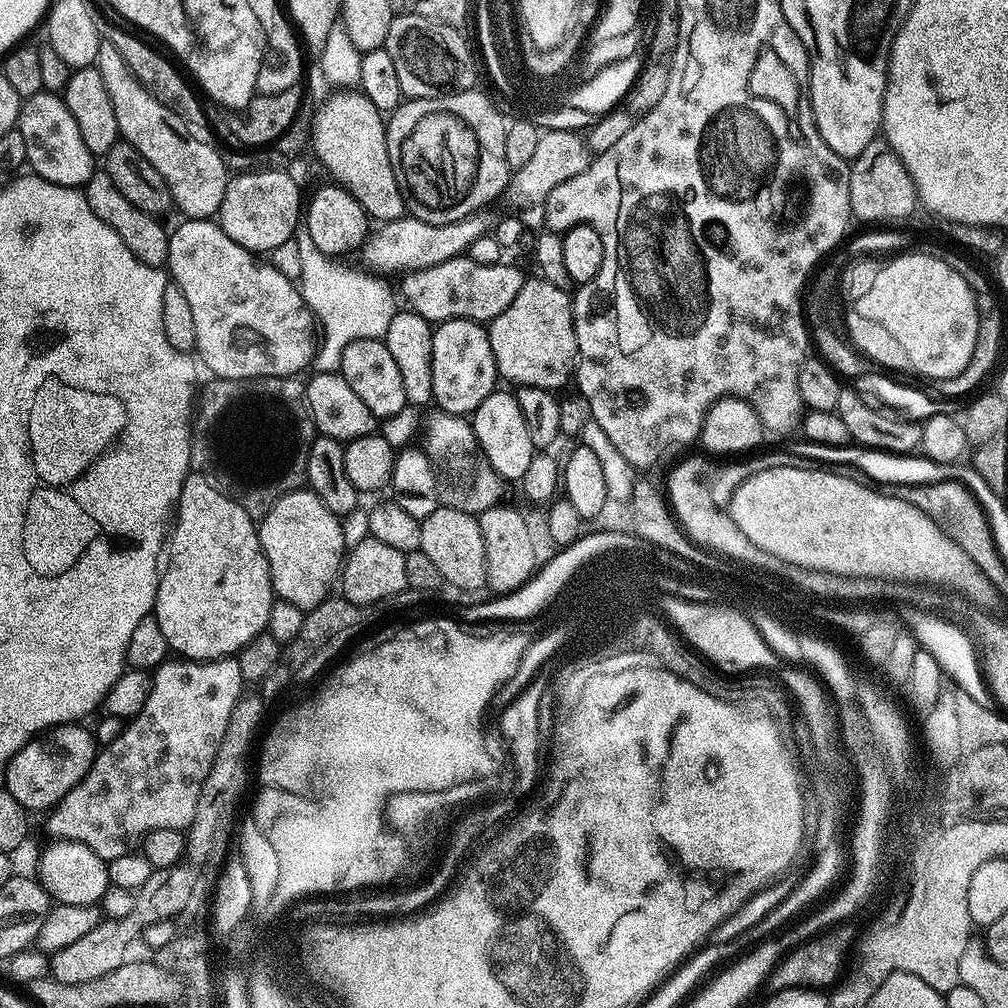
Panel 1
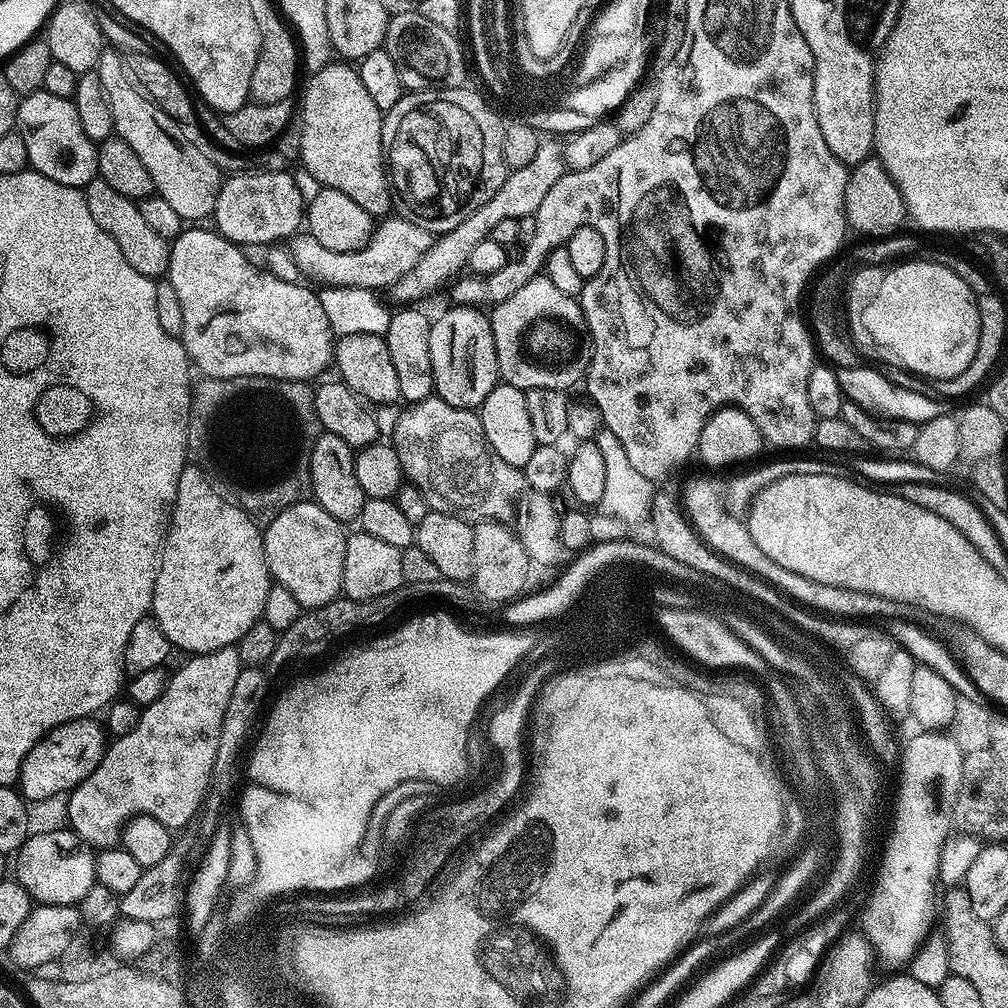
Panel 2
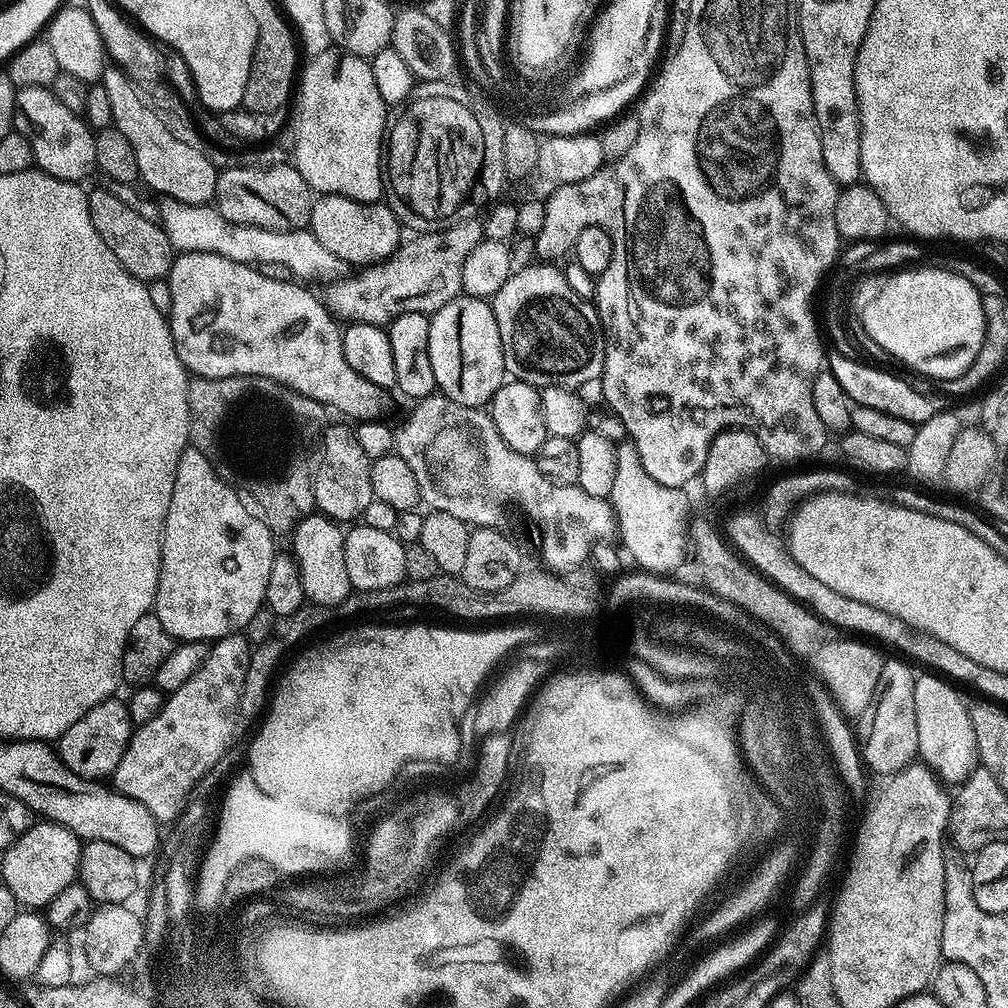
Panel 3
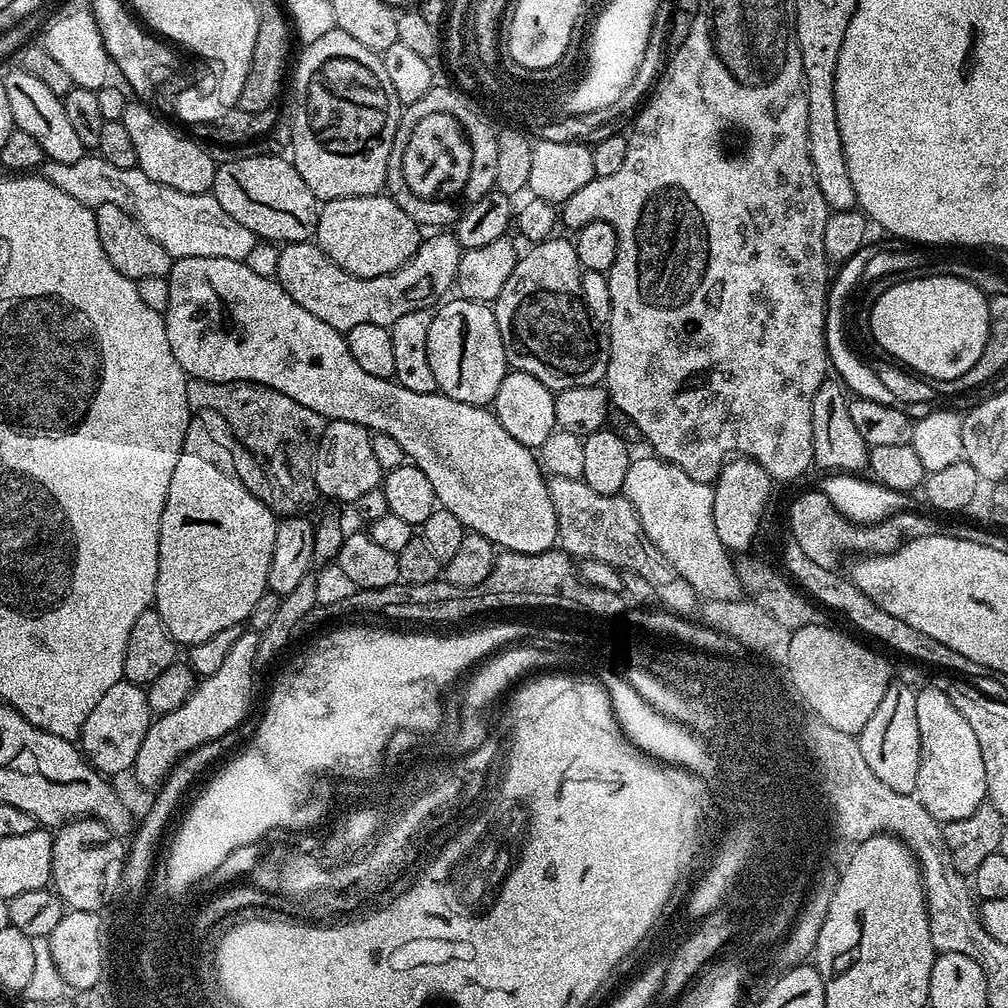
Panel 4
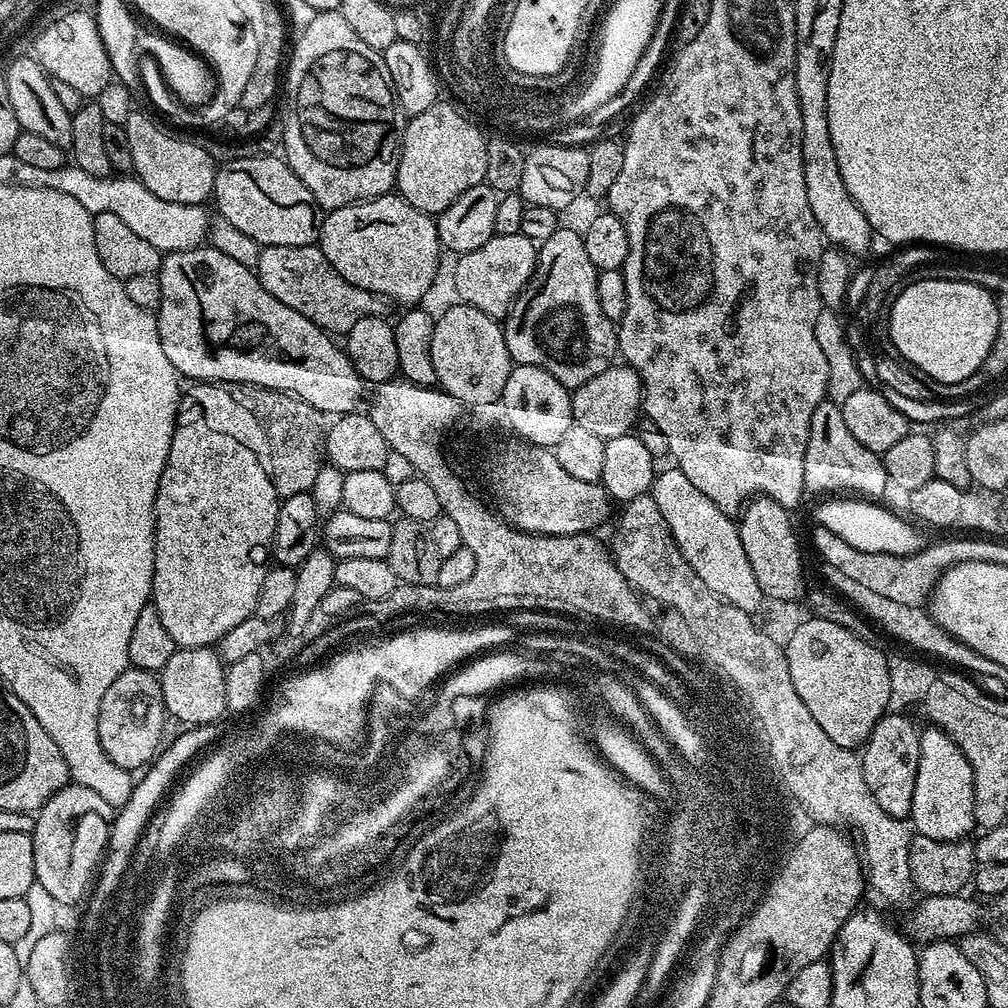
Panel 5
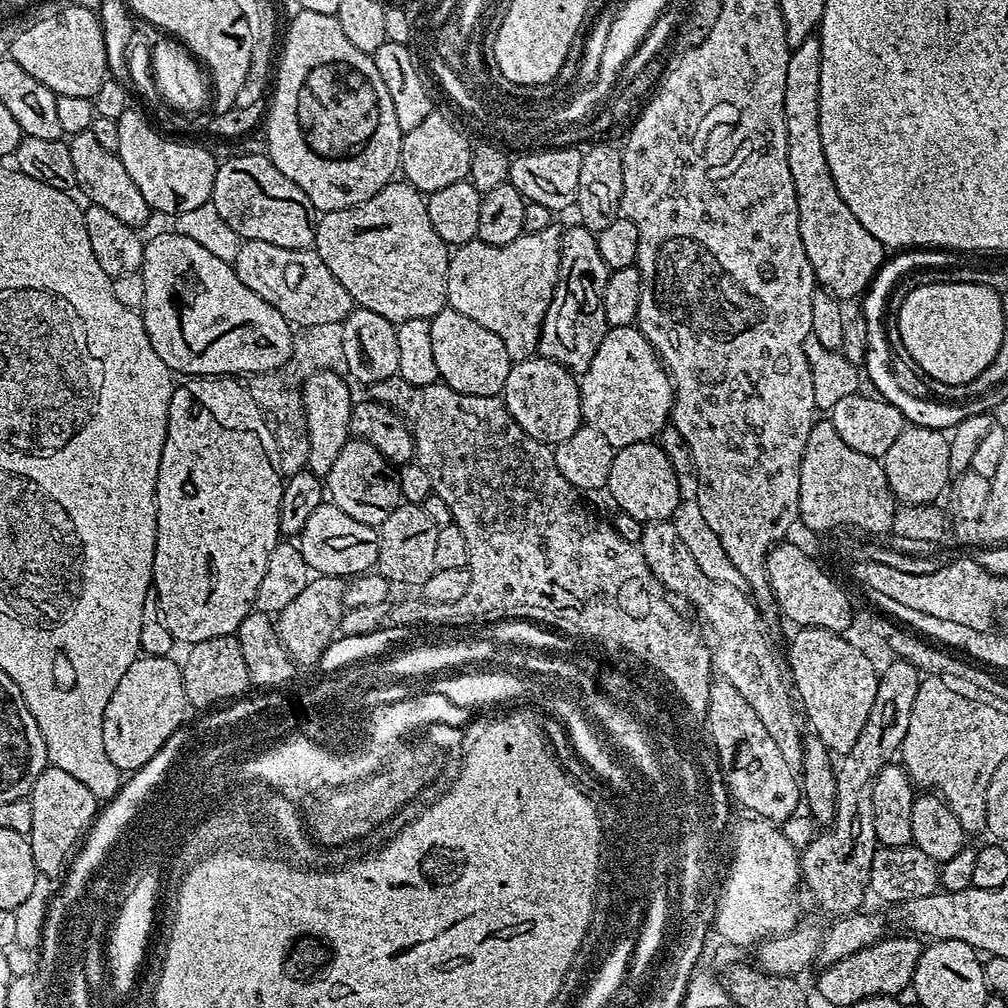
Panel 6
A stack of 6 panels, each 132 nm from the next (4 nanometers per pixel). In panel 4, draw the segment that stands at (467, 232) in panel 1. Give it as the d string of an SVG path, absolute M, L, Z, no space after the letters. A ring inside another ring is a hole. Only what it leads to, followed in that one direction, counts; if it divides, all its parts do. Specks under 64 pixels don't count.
M85 154L78 162L58 162L45 159L38 169L39 175L49 180L58 190L66 190L78 202L87 208L95 209L103 204L119 206L126 210L162 250L166 250L174 258L230 258L245 261L247 255L254 250L258 238L242 222L234 222L222 206L218 206L215 196L211 194L186 194L174 190L170 186L162 186L154 182L142 169L110 166L99 154Z

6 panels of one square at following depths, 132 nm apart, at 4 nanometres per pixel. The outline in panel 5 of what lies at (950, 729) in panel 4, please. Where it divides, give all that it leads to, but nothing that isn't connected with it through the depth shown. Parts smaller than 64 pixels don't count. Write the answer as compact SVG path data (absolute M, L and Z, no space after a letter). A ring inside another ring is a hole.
M935 726L925 727L920 733L918 774L914 778L910 824L919 835L935 840L962 840L971 837L976 828L974 778L970 762L966 762L960 747Z

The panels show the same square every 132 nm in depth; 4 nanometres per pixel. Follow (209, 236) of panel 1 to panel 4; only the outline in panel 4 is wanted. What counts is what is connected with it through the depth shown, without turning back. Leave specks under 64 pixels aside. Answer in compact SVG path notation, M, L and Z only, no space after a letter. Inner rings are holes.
M191 256L190 258L179 258L173 263L172 271L168 273L168 285L170 286L170 306L167 312L163 313L164 329L170 342L170 350L174 358L179 362L180 367L191 378L207 380L210 384L235 385L237 382L247 382L250 384L264 384L267 388L278 390L294 402L302 402L302 406L310 406L319 416L328 420L345 420L346 422L358 422L373 433L394 434L395 443L399 444L405 453L408 452L413 461L423 468L424 473L430 478L430 482L436 491L436 499L450 514L454 514L463 522L465 529L482 534L493 544L509 552L525 552L526 554L538 554L549 551L557 543L558 527L556 515L556 503L552 499L552 492L549 488L549 481L542 471L541 461L533 449L524 444L518 443L515 438L508 433L499 420L495 411L479 404L463 404L454 398L431 392L430 394L414 394L414 390L406 390L400 384L392 380L383 380L374 374L366 374L348 349L347 339L341 333L336 332L326 322L314 318L310 310L302 310L290 294L286 294L276 283L275 279L260 277L250 268L245 261L231 260L230 258L202 258L201 256Z

